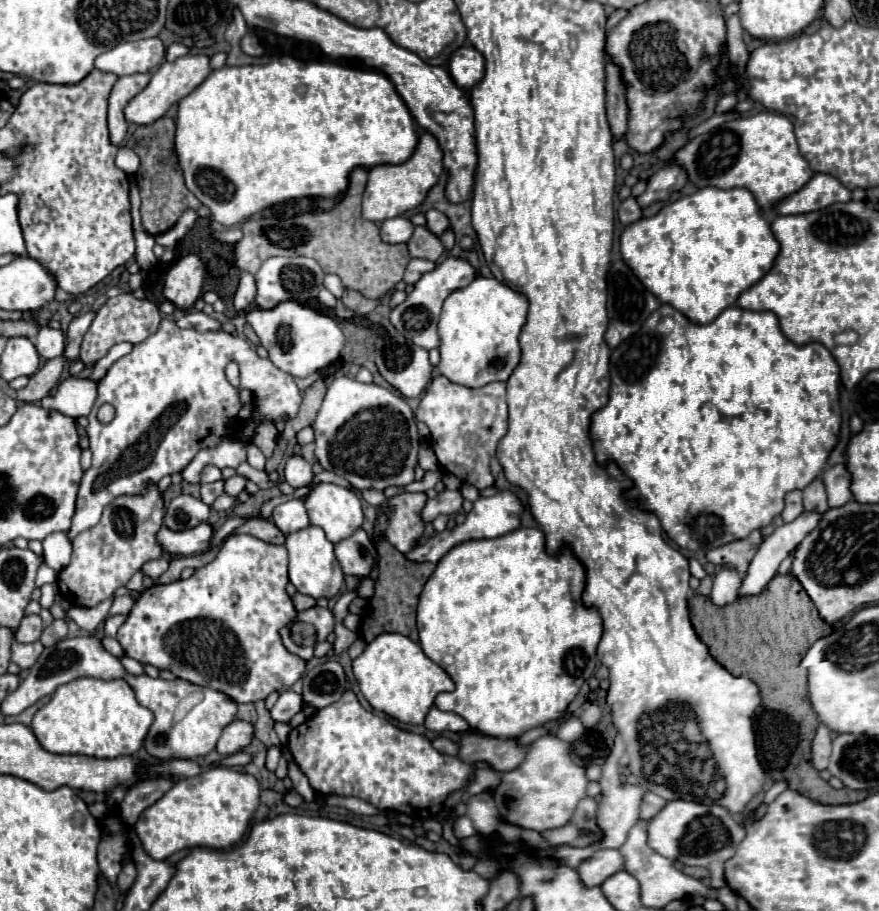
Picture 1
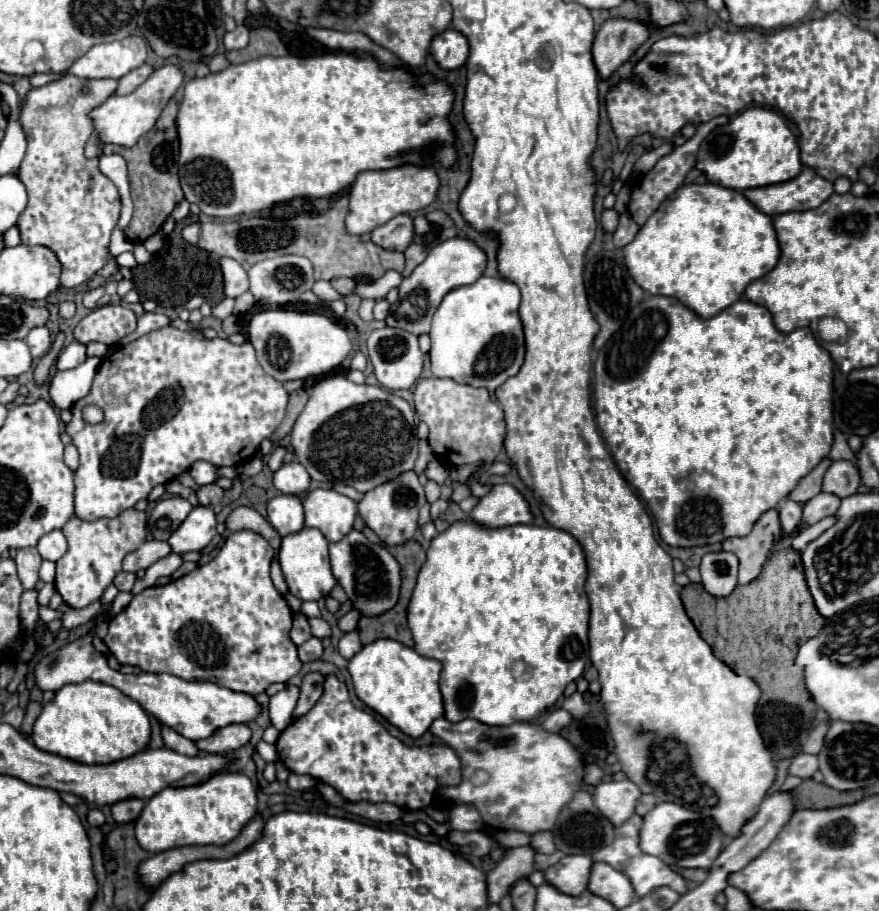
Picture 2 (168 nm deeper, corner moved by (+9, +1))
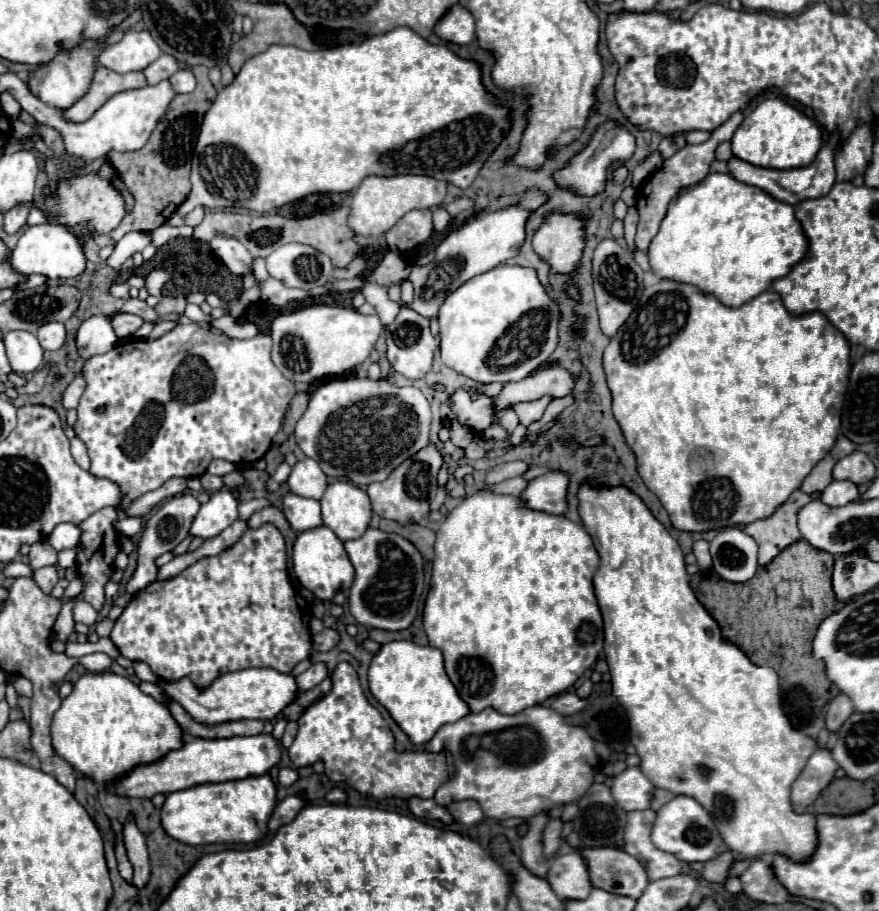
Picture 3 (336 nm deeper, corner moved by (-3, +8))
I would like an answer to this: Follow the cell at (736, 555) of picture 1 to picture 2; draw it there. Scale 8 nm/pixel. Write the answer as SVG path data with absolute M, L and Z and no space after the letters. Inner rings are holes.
M767 510L753 526L751 534L741 538L723 540L723 550L737 554L739 558L739 584L749 584L761 574L773 546L781 540L779 512Z

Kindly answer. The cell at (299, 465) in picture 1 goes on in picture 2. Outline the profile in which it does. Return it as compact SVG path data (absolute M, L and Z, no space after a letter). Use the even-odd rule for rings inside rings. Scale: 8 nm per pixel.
M341 374L321 378L313 392L309 394L307 406L299 414L293 430L291 430L291 446L295 450L295 456L299 462L283 464L275 474L273 482L275 488L283 494L303 494L309 488L311 480L317 480L321 484L333 484L341 482L357 492L369 492L375 486L389 482L397 478L397 474L403 474L405 470L411 470L417 458L417 416L413 406L395 396L393 392L381 388L381 386L369 386L369 384L355 384L347 380Z

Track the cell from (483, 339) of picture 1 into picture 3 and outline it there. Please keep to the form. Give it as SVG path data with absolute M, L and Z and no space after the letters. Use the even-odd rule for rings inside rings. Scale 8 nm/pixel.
M499 265L477 275L453 291L439 309L441 359L457 373L479 383L511 383L525 379L537 369L557 347L559 311L555 301L545 293L533 269L519 265Z

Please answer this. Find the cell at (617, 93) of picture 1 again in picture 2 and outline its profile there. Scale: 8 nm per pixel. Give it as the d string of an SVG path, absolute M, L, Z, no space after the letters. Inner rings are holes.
M609 18L601 24L593 42L593 60L601 78L609 78L635 50L649 40L647 24L631 18Z

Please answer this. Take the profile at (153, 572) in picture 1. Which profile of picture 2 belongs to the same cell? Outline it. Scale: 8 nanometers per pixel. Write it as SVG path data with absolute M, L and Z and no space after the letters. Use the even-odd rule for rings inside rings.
M169 554L169 556L161 558L161 560L157 560L153 566L149 566L149 568L147 568L145 578L141 578L141 580L137 580L137 582L135 582L133 592L135 592L135 594L139 594L141 590L151 588L151 586L155 584L155 580L157 580L157 578L161 578L161 576L171 576L171 574L173 574L181 564L183 564L183 560L181 560L181 556L179 556L179 554Z

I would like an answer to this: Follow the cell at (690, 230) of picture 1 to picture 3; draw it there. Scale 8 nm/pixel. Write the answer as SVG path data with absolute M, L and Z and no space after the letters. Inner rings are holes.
M709 173L701 183L693 185L693 187L687 187L685 191L681 191L671 203L669 203L669 209L667 209L667 215L665 219L661 221L661 227L659 227L659 233L653 237L653 241L649 243L649 265L651 265L651 271L659 277L659 279L677 279L679 283L693 283L695 287L701 287L701 291L713 295L715 299L719 299L721 303L725 303L727 307L741 307L743 303L751 301L753 297L757 297L759 293L763 293L769 283L773 279L779 279L783 275L787 275L791 271L791 267L803 259L807 251L807 239L803 235L803 229L799 225L799 221L795 219L795 213L793 213L793 207L787 205L787 203L781 203L777 199L773 199L771 195L767 195L765 191L761 191L759 187L751 187L751 185L745 185L737 179L733 179L733 175L729 173Z

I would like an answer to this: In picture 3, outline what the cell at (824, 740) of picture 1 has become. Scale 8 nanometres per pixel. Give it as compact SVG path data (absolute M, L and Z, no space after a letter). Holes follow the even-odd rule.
M837 695L829 707L827 707L827 715L825 715L825 727L829 733L835 733L843 723L845 719L853 713L853 705L851 705L851 699L847 695Z

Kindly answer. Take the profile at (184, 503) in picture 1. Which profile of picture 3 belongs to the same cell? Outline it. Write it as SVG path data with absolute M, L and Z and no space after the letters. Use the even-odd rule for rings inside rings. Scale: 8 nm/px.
M183 493L183 495L177 495L169 501L165 501L163 505L159 505L153 515L149 517L147 521L147 527L143 529L141 533L141 541L139 541L139 559L137 559L137 571L133 575L133 579L127 583L127 591L129 593L137 593L141 591L143 587L147 587L149 583L155 581L155 575L157 575L157 567L155 567L155 557L171 551L173 547L177 547L189 533L189 527L191 527L191 521L195 519L199 511L199 501L191 495L191 493Z

